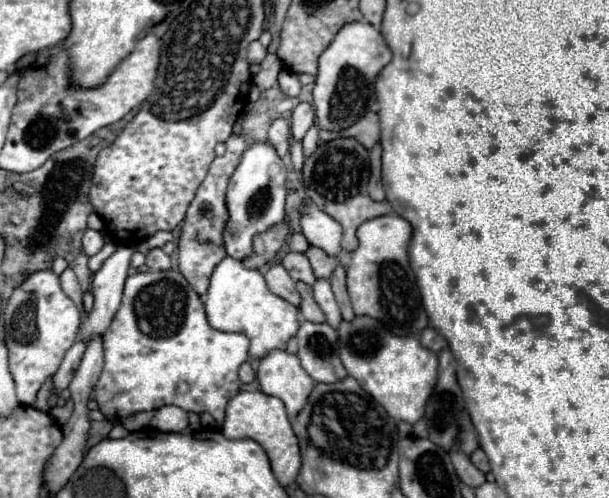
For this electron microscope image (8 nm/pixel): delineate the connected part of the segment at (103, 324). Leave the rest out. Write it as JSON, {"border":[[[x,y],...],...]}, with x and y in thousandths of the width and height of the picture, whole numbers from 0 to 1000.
{"border":[[[192,492],[192,504],[166,532],[166,540],[153,556],[153,624],[143,633],[133,653],[133,677],[146,685],[156,673],[169,673],[199,612],[202,572],[212,556],[218,496]]]}

